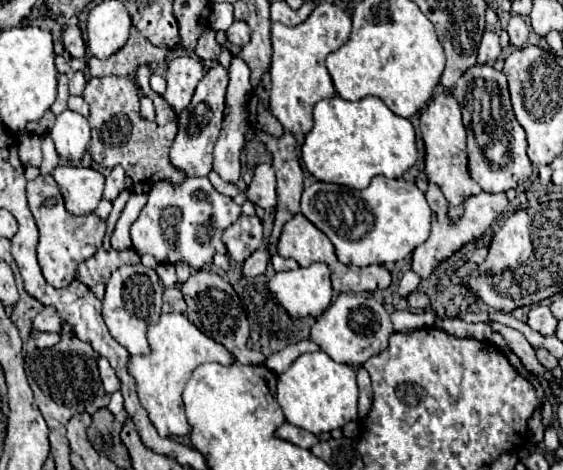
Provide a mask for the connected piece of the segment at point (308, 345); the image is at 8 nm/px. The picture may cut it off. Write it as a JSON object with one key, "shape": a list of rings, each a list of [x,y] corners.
{"shape":[[[300,340],[300,342],[294,342],[290,346],[286,346],[282,352],[276,352],[272,354],[268,360],[266,360],[266,368],[272,370],[274,374],[282,374],[298,356],[306,354],[306,352],[318,352],[320,346],[314,344],[312,340]]]}

